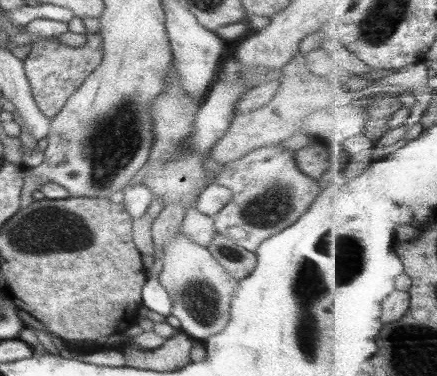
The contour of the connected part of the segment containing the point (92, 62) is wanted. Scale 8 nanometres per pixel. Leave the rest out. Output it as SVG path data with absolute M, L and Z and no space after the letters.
M100 33L87 34L88 41L83 46L65 46L56 37L42 38L37 42L32 43L32 49L25 58L24 68L25 75L31 84L31 93L33 94L35 103L42 114L47 118L53 119L63 109L67 100L73 95L82 85L83 82L99 67L104 55L103 39Z

